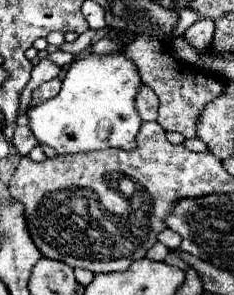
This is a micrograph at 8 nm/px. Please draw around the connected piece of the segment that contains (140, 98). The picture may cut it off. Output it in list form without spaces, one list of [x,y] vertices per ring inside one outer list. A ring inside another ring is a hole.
[[[141,84],[137,98],[135,98],[135,108],[137,108],[139,116],[143,120],[155,120],[157,118],[157,106],[159,106],[157,94],[147,84]]]

